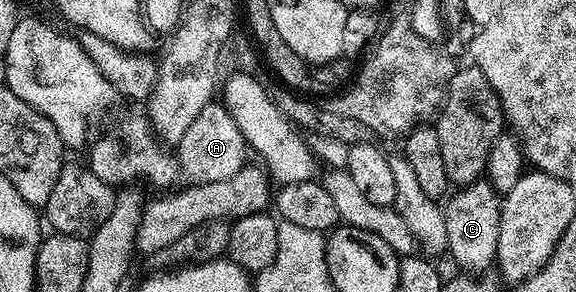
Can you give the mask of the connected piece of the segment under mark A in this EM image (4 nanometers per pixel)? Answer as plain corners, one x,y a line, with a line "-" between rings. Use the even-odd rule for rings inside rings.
214,101
206,105
203,113
191,121
187,133
183,133
180,143
175,147
175,158
179,175
186,184
210,183
235,177
239,169
247,166
247,144
235,117
226,109
224,102

